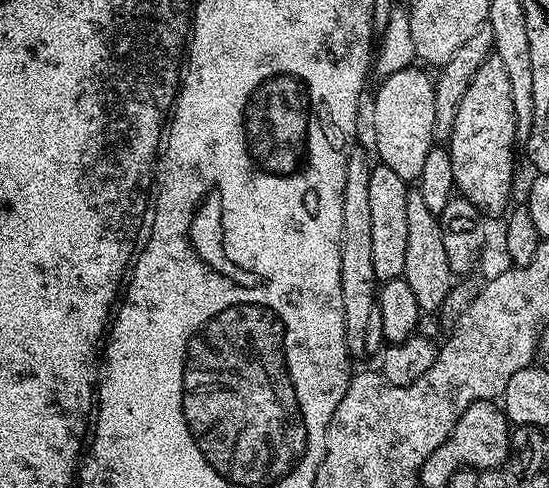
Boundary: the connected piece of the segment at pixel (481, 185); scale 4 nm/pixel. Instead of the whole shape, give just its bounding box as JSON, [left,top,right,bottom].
[449,56,515,217]

